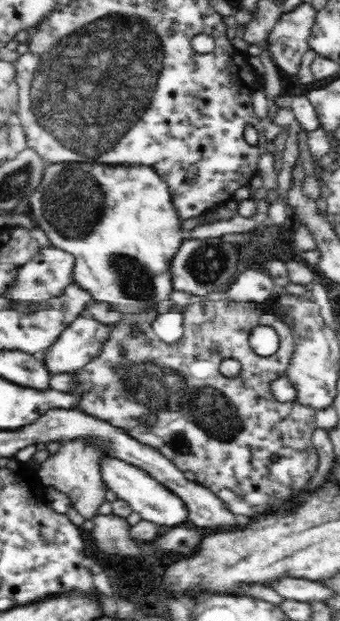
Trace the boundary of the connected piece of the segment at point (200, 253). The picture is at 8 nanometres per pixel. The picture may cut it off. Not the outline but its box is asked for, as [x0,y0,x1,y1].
[169,239,238,297]

